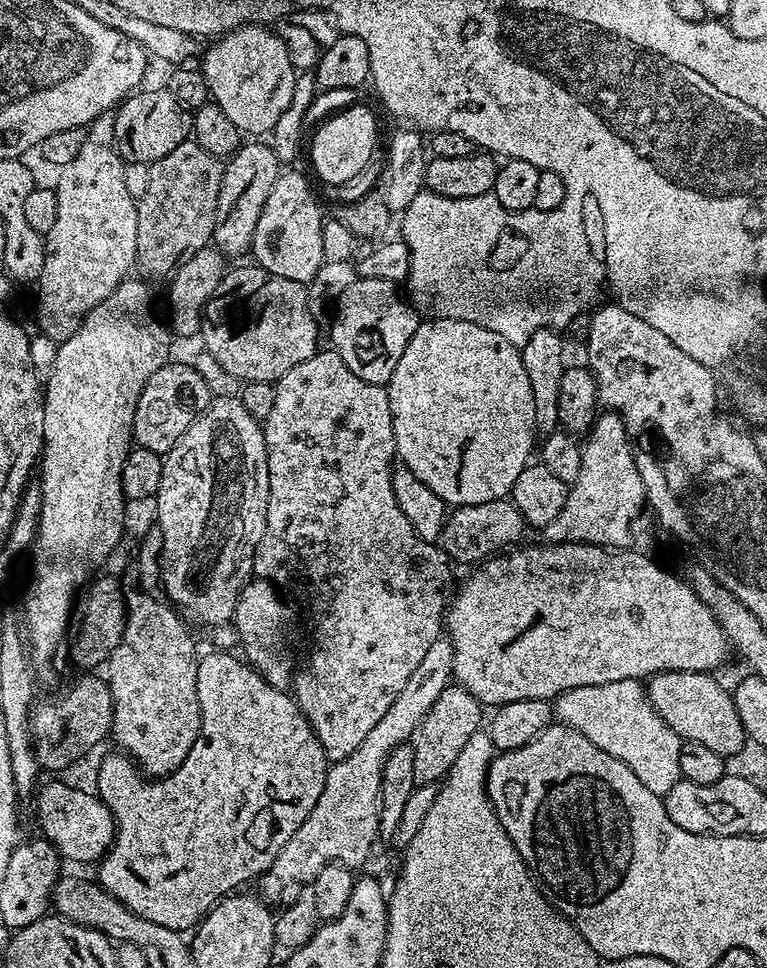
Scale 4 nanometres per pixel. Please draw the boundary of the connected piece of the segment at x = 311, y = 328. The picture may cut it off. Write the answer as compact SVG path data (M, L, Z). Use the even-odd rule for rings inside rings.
M236 268L225 271L218 290L206 302L204 315L200 317L199 339L204 339L203 351L209 352L226 370L236 377L237 381L275 382L282 379L299 363L306 362L318 351L316 345L317 317L308 302L308 289L303 284L290 278L278 278L278 274L270 274L265 268Z

